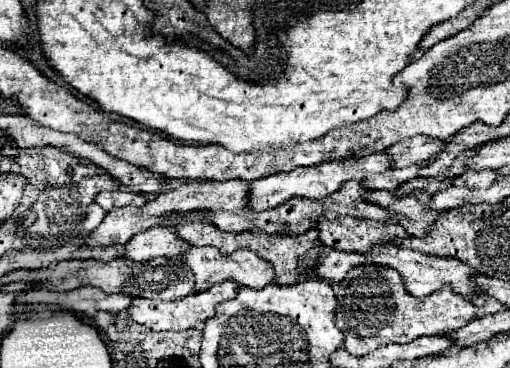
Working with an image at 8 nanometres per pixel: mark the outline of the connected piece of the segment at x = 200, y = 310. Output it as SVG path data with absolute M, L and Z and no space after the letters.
M224 280L204 292L180 298L180 300L172 300L172 302L164 302L164 300L146 300L146 298L136 298L132 302L132 306L128 308L128 314L134 322L144 324L146 328L152 330L172 330L172 332L180 332L180 330L190 330L198 324L204 324L208 318L212 318L216 314L216 306L224 300L230 300L236 296L238 284L232 280Z

